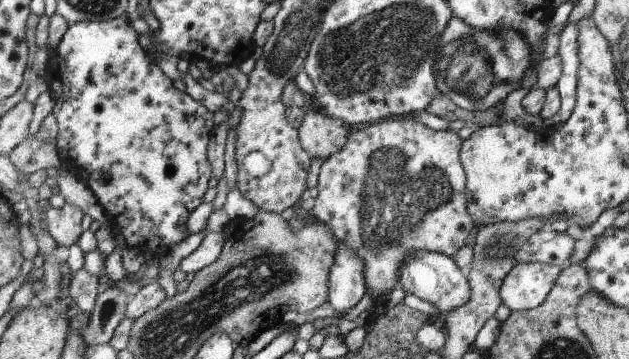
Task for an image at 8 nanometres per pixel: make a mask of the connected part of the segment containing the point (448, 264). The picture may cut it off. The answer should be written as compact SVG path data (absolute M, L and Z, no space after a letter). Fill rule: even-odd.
M414 251L401 265L401 275L398 282L407 293L412 293L432 305L440 311L438 320L444 318L450 311L457 310L464 303L468 303L473 290L469 284L466 271L460 270L453 258L434 251Z

